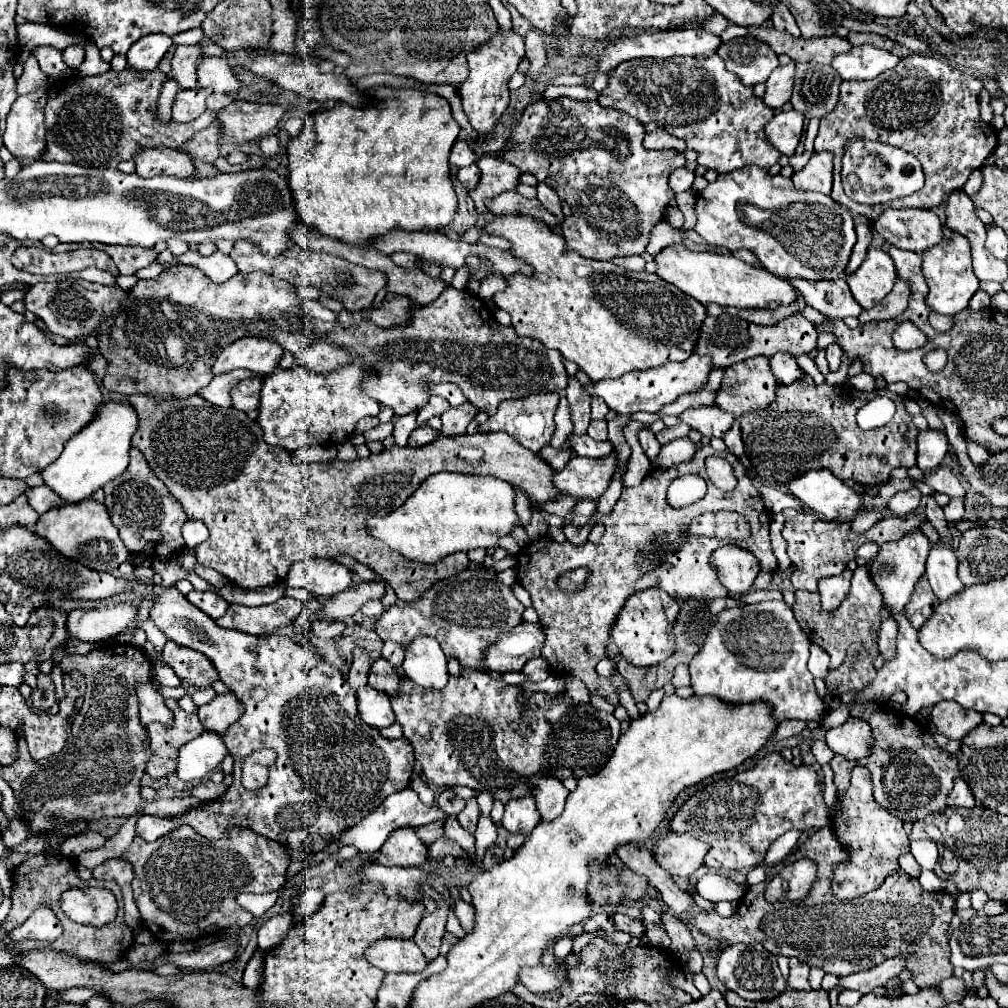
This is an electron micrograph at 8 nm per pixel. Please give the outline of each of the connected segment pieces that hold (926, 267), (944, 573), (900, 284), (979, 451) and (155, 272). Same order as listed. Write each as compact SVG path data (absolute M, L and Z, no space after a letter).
M945 226L941 244L925 250L925 254L923 254L923 276L929 284L927 306L933 312L953 316L953 314L965 310L969 306L971 296L979 290L979 280L975 278L973 268L971 268L969 240L953 230L947 230L947 226Z
M931 546L925 574L931 582L933 594L945 602L953 596L957 596L965 586L961 586L961 580L957 578L957 558L953 546Z
M897 278L891 294L887 294L881 300L881 304L877 304L877 306L873 306L869 310L863 310L859 314L859 322L867 324L871 320L895 318L895 316L899 316L905 310L907 300L909 300L909 282L905 282L905 278Z
M965 438L967 442L967 452L971 460L977 466L983 466L989 458L989 453L985 446L977 446L977 442L969 442L969 438Z
M156 260L153 261L149 266L139 270L135 275L139 279L150 280L159 276L162 272L166 271L167 268L165 265L158 263Z

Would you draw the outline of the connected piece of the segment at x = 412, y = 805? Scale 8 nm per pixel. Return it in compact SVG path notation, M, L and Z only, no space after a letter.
M405 788L401 792L393 792L389 794L389 798L385 798L381 802L381 806L377 806L377 810L373 810L373 814L367 814L357 826L351 826L349 830L343 830L339 836L329 838L329 844L339 844L339 846L355 846L359 850L359 854L375 854L385 840L389 838L389 834L397 828L405 828L405 826L423 826L435 820L443 820L445 812L441 810L441 806L425 806L417 792L411 788Z

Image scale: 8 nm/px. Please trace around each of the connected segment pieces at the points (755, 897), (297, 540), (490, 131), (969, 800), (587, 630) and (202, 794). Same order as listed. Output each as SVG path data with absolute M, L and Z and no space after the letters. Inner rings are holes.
M829 828L809 834L809 838L803 840L803 844L779 864L791 864L803 856L819 864L817 880L805 900L771 904L763 898L765 882L761 882L747 890L731 918L721 918L717 912L699 912L689 918L691 924L711 940L723 938L731 944L761 942L765 950L775 956L795 956L801 962L835 976L849 976L869 970L887 958L905 954L911 954L907 960L907 970L917 986L935 986L941 978L953 976L947 940L947 928L955 914L955 898L951 894L929 894L921 888L919 880L907 876L903 870L897 870L875 892L869 892L859 900L845 902L835 898L831 892L831 868L835 862L843 860L843 850L839 848L835 834ZM885 918L893 918L893 938L885 934L887 930L877 928L877 924Z
M133 394L127 398L129 404L137 410L137 416L139 416L139 428L131 440L131 444L135 448L139 448L143 452L143 456L147 458L149 462L149 468L157 474L157 478L169 488L169 492L175 496L175 500L183 506L185 514L189 520L201 520L205 522L205 526L209 528L209 538L197 546L197 560L201 566L209 566L213 570L217 570L219 574L223 574L229 582L233 582L235 586L239 588L245 588L245 590L255 590L255 588L261 588L261 586L267 586L267 584L275 584L275 582L283 582L289 568L299 562L299 560L307 560L307 558L337 558L337 556L351 556L355 558L357 562L369 566L371 570L375 570L387 584L391 584L391 588L395 590L397 598L399 600L417 600L425 590L429 590L437 580L441 578L449 578L449 576L455 576L459 574L461 570L467 570L469 568L469 558L465 552L457 552L457 554L449 554L445 560L437 562L437 564L421 564L421 562L413 562L413 560L407 560L403 558L401 554L397 554L395 550L391 550L389 546L385 546L385 542L369 536L369 530L365 526L365 522L369 518L375 518L375 516L387 516L389 512L393 512L395 508L399 508L417 488L419 484L431 476L431 474L437 474L437 472L459 472L459 474L473 474L473 476L495 476L495 478L501 478L501 480L507 480L511 482L513 486L521 486L527 496L533 500L533 502L549 502L549 500L557 500L561 496L561 492L555 490L553 486L553 474L555 470L543 462L541 456L533 454L531 450L527 450L525 446L521 446L511 434L505 434L505 432L487 432L487 434L463 434L463 436L439 436L437 440L433 440L431 444L427 446L421 446L421 448L409 448L409 446L397 446L393 444L391 448L385 448L383 452L379 454L369 454L367 458L355 458L351 462L341 462L341 460L329 460L329 462L315 462L311 466L307 464L295 464L291 460L291 452L289 450L281 450L281 446L269 446L265 440L263 440L263 434L261 434L261 426L257 426L255 420L251 420L245 412L237 410L237 408L217 408L209 402L205 402L205 398L201 398L199 394L193 394L189 398L161 398L161 396L155 396L155 394Z
M499 32L487 44L479 46L477 50L473 50L467 56L469 78L461 84L459 94L463 100L463 110L473 126L473 130L479 136L489 138L495 134L495 128L509 106L509 86L507 86L509 78L517 72L517 66L523 56L525 56L525 44L523 44L523 38L517 36L515 32L509 32L509 34Z
M961 776L955 778L955 786L953 786L951 794L947 796L947 804L949 806L963 806L963 808L973 808L975 806L973 792L969 790L969 784Z
M707 444L697 450L691 462L683 462L671 468L653 468L655 470L651 472L653 476L647 476L639 488L627 488L625 492L621 492L621 498L617 500L617 504L609 514L595 510L591 514L593 522L605 526L601 542L597 544L585 542L575 548L569 542L557 544L549 538L539 538L529 542L517 554L517 582L531 594L533 608L539 614L541 622L547 626L545 630L547 640L541 656L549 662L555 676L559 678L575 676L587 686L589 694L599 694L609 704L619 706L617 686L609 678L599 676L595 664L607 658L605 648L609 644L609 630L613 630L613 622L617 622L617 614L621 612L621 606L625 606L625 598L629 598L629 594L637 594L637 590L647 590L653 586L669 592L669 596L677 600L689 598L709 600L727 594L725 586L721 586L721 582L713 574L713 568L709 566L709 554L719 546L723 546L725 542L691 534L689 524L695 516L715 510L733 510L741 514L747 520L751 534L747 540L741 540L739 546L757 556L763 572L777 570L777 558L771 550L769 540L771 512L765 508L761 492L753 486L749 472L745 470L745 466L739 462L737 456L733 456L727 450L717 454L723 456L733 466L735 476L739 480L735 490L721 492L711 484L709 478L705 478L707 494L699 502L677 510L667 504L665 492L671 480L687 472L699 474L699 466L705 466L705 458L713 456L713 448ZM577 566L593 570L589 586L575 594L561 592L555 580Z
M203 780L191 790L191 794L199 800L213 800L213 798L219 798L221 794L225 794L225 788L227 788L225 784L215 784L211 780Z

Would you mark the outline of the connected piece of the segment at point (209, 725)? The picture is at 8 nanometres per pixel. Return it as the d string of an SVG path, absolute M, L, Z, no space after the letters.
M235 694L217 696L213 702L199 708L199 720L207 732L215 732L219 736L225 734L225 730L241 716L243 708Z

